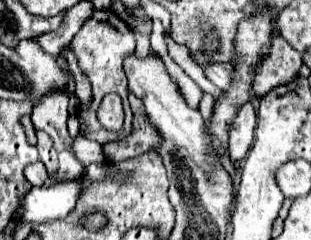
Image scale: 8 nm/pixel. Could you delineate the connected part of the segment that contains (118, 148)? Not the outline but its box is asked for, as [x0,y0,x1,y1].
[104,93,160,161]

